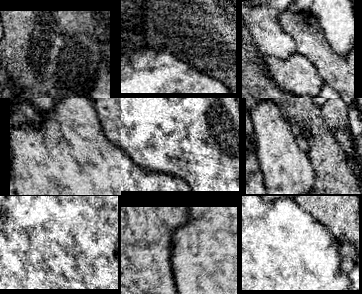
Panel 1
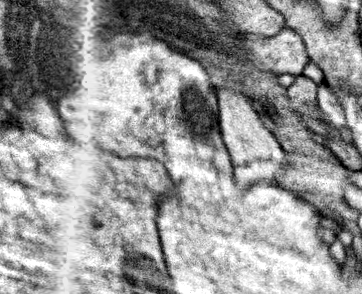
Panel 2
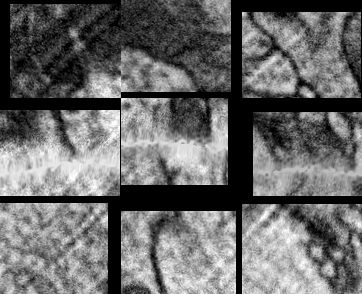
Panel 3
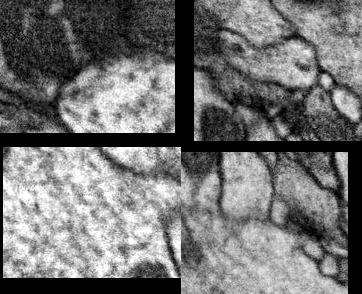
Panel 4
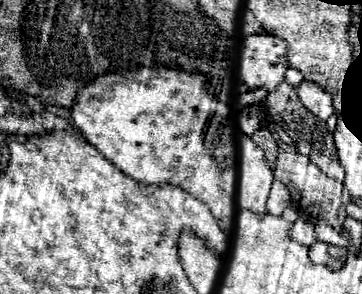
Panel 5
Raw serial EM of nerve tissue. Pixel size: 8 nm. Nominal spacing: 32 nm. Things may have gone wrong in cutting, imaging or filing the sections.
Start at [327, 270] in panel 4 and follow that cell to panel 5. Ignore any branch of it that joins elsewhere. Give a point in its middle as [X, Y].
[320, 253]

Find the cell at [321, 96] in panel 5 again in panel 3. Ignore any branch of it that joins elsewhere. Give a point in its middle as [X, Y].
[340, 126]

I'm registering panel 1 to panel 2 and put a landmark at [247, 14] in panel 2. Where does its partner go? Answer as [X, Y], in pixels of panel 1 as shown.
[263, 37]

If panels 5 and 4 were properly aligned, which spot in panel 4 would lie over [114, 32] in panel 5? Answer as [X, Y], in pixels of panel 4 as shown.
[95, 24]

